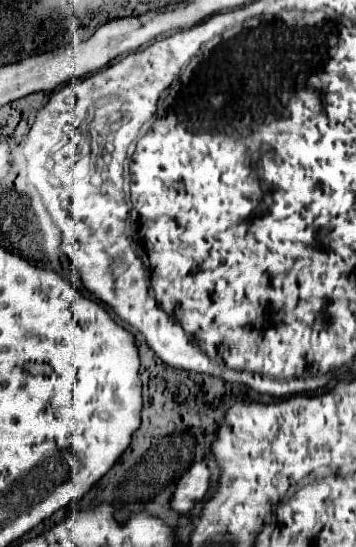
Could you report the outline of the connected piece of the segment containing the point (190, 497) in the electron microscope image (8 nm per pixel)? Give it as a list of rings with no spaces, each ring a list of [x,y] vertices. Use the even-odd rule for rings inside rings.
[[[193,463],[191,469],[177,481],[171,507],[179,513],[191,511],[199,501],[205,499],[209,487],[211,487],[209,467],[205,463]]]

